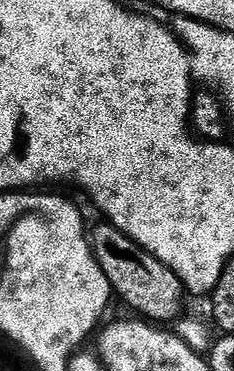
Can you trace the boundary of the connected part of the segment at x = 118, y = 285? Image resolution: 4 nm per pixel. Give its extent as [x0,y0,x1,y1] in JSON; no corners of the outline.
[89,222,185,326]

